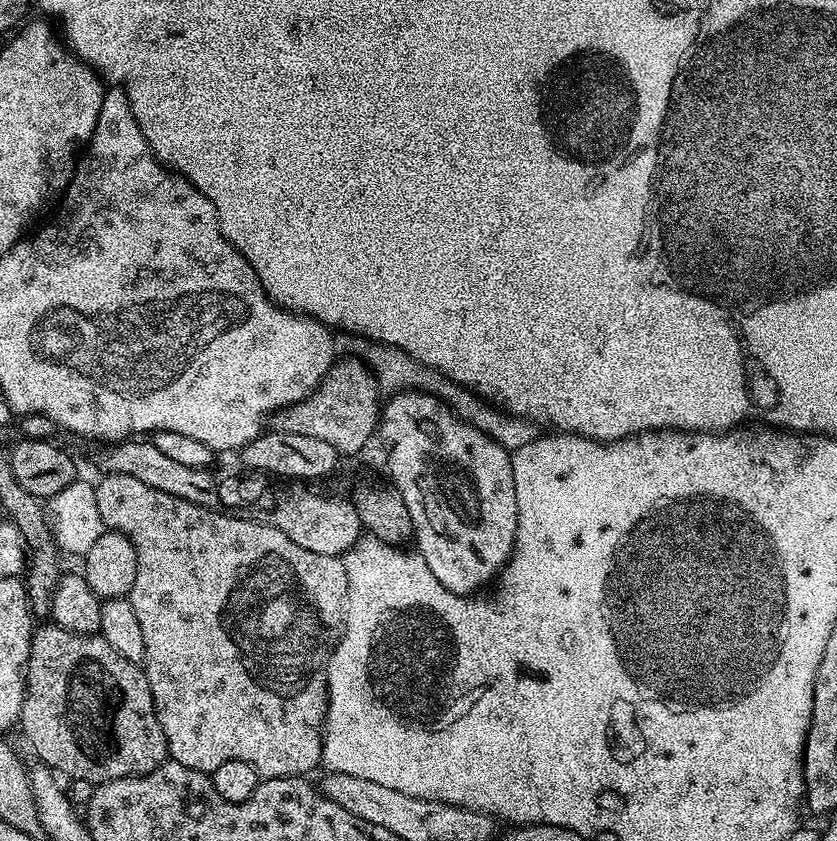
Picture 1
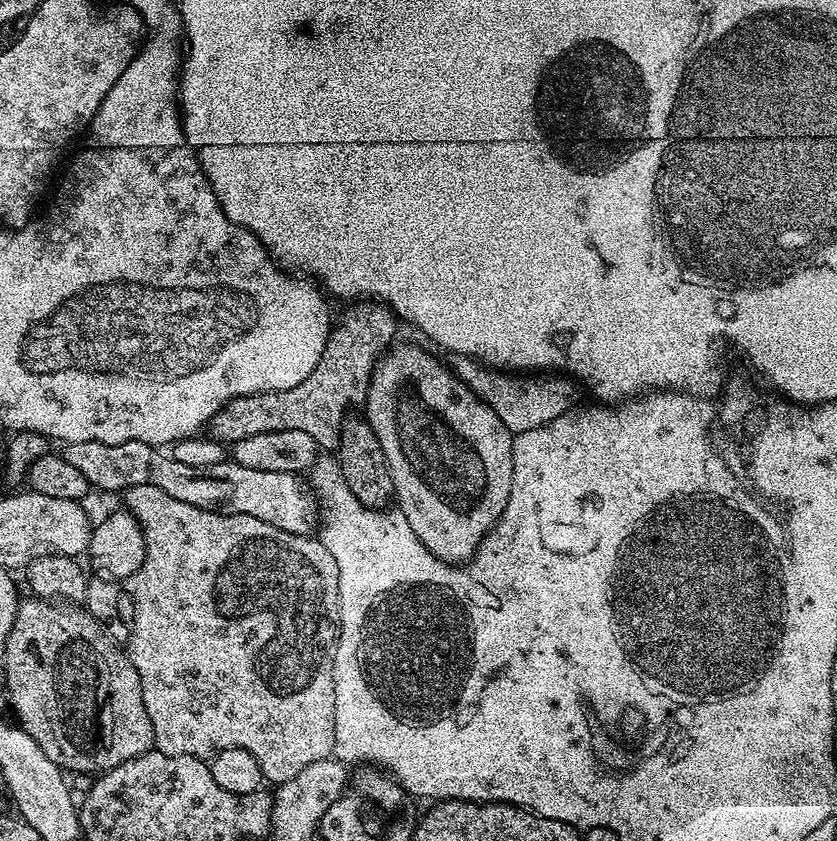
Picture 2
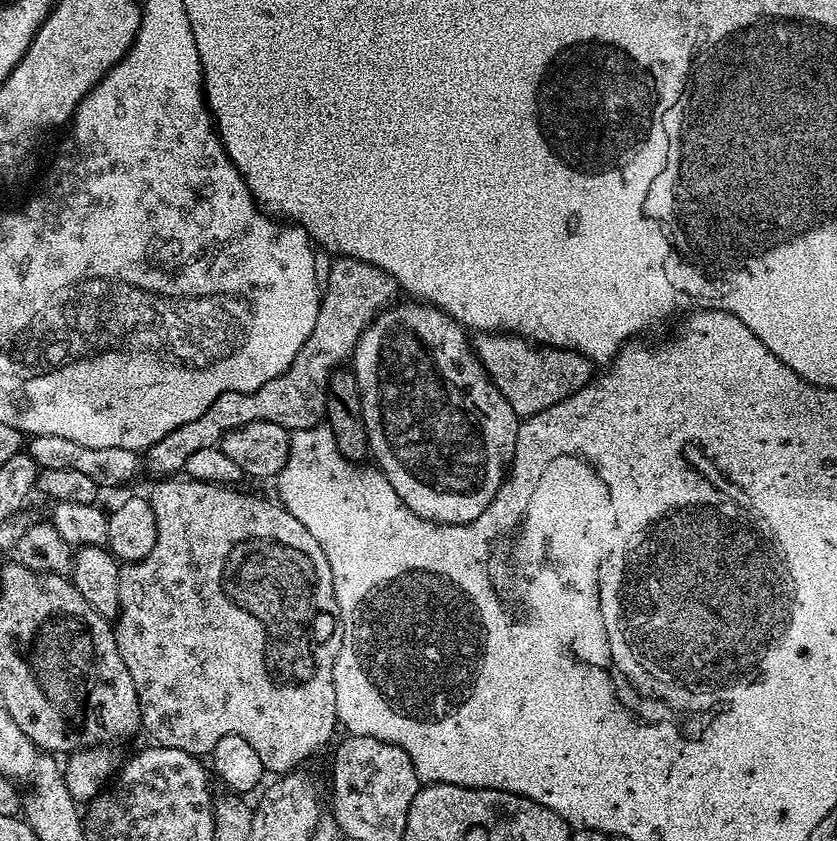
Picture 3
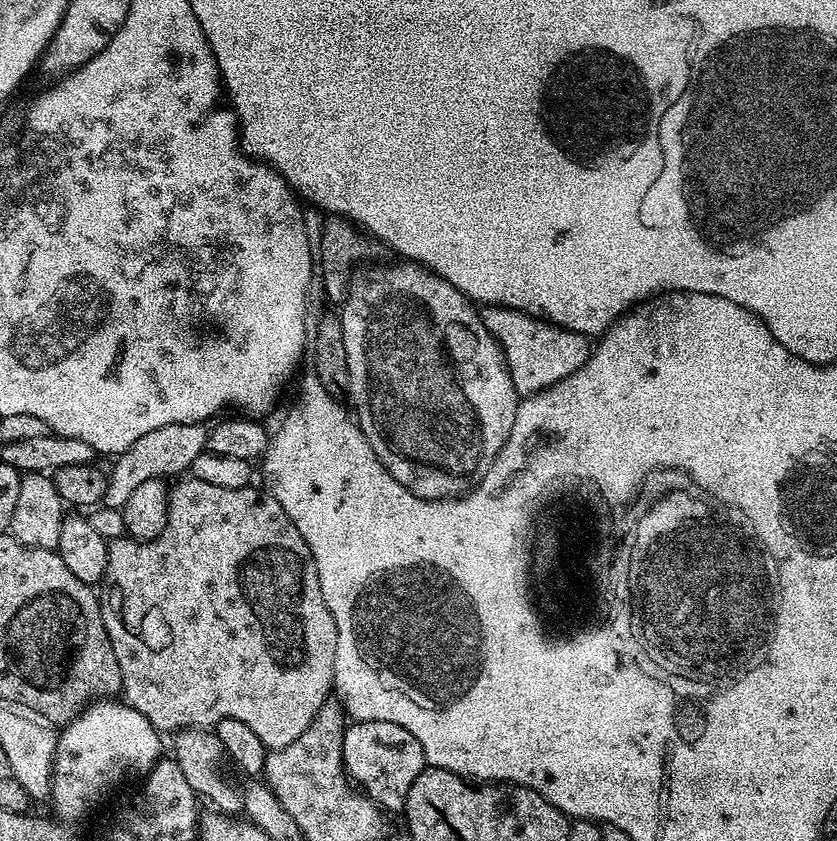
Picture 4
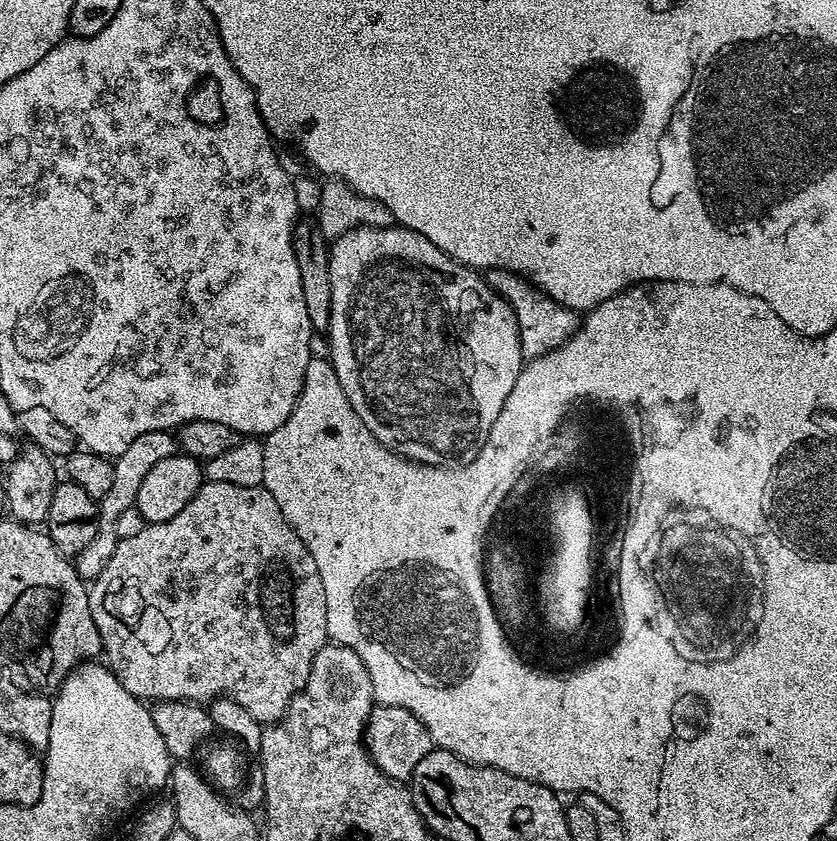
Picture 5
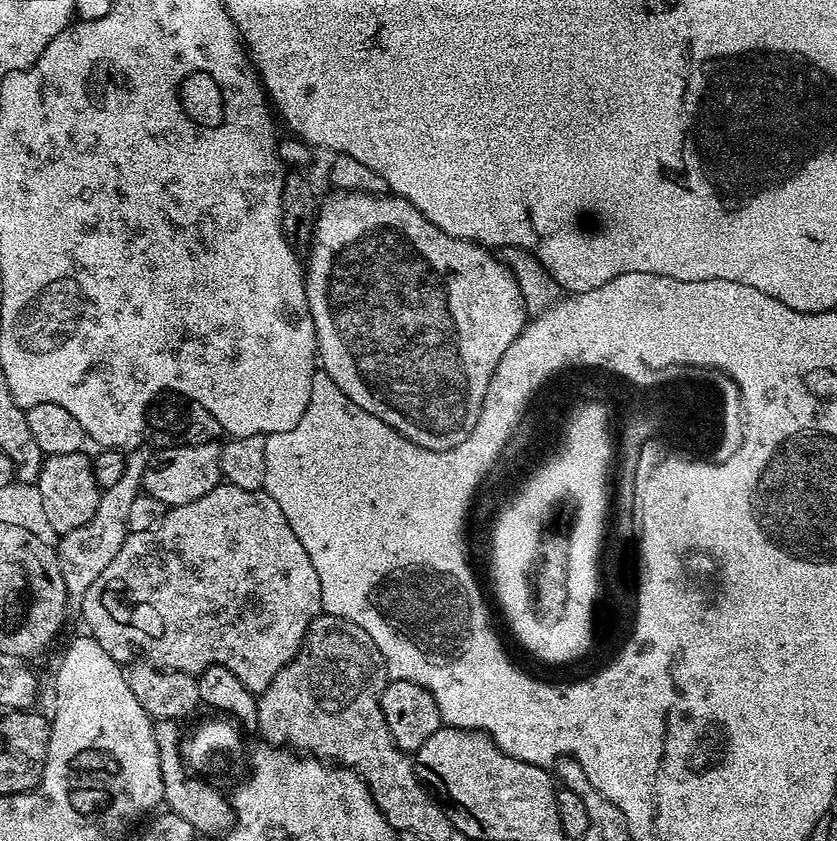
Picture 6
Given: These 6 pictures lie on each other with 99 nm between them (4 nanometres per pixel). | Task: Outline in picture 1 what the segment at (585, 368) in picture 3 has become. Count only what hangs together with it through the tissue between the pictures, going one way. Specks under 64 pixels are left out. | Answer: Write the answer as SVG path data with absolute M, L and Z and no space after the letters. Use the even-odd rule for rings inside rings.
M337 331L333 335L332 345L336 351L356 357L371 368L381 391L388 394L406 389L428 392L446 403L461 420L474 425L476 429L482 430L492 440L498 441L501 449L505 451L516 451L536 437L535 430L530 429L533 427L526 420L521 417L510 417L507 413L500 412L498 408L481 399L471 389L457 386L455 381L449 381L447 376L434 370L433 367L426 367L421 360L417 360L406 351L398 350L397 347L386 343L370 341L362 335L342 331Z

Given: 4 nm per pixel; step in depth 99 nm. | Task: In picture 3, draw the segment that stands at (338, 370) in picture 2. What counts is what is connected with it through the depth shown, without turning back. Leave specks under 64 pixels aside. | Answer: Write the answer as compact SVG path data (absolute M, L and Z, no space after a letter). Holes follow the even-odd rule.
M349 256L333 259L328 268L328 280L323 281L318 322L310 338L298 350L294 362L278 378L270 378L253 392L227 392L218 398L194 422L178 426L166 438L154 442L146 449L146 468L156 474L183 473L186 462L197 450L219 445L230 430L238 430L250 422L274 422L278 426L297 432L312 428L325 419L328 411L328 383L333 372L351 361L358 338L372 321L397 299L396 279L378 266L355 260Z

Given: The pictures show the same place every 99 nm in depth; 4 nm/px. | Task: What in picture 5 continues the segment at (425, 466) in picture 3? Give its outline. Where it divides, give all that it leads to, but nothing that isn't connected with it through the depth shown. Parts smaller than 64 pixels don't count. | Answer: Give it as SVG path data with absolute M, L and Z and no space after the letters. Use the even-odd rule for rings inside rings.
M365 226L344 232L337 240L331 241L328 257L330 258L330 322L326 339L328 352L336 380L342 386L346 398L350 398L350 406L354 406L354 414L366 422L366 430L382 442L391 452L406 456L417 464L435 464L452 466L463 461L469 454L475 454L488 441L490 430L502 414L502 406L506 406L506 398L510 398L510 388L518 382L520 369L526 363L523 350L520 348L519 324L515 320L512 308L492 289L485 277L475 268L467 268L454 258L446 255L441 248L434 246L430 238L418 234L409 228L391 226Z

